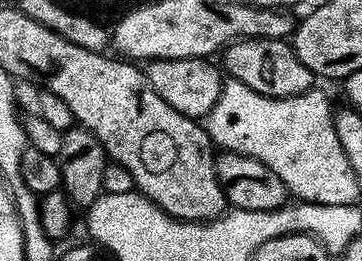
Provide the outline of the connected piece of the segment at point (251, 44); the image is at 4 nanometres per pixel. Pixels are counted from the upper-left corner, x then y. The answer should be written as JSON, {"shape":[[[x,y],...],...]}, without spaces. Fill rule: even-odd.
{"shape":[[[237,39],[221,52],[221,66],[229,78],[248,85],[264,97],[296,97],[315,86],[316,76],[300,61],[293,46],[284,39]]]}

